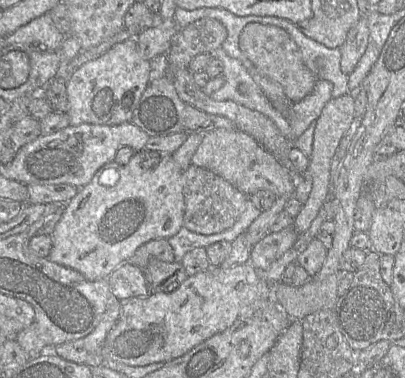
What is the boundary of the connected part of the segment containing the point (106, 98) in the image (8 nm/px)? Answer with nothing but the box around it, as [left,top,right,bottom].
[66,38,150,125]

